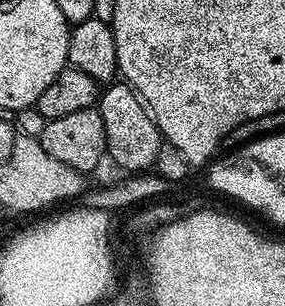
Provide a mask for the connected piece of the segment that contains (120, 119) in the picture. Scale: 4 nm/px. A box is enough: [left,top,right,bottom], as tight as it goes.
[96,81,164,173]

